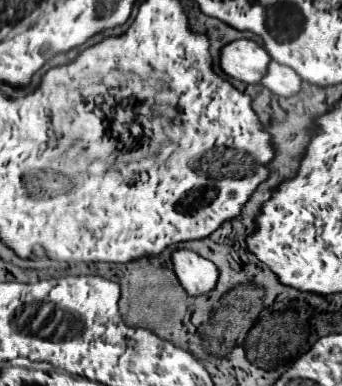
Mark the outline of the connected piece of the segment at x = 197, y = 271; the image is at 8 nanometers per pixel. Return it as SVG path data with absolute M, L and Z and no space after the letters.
M191 250L173 252L175 274L189 296L199 296L215 290L219 280L219 270L213 262L201 258Z

